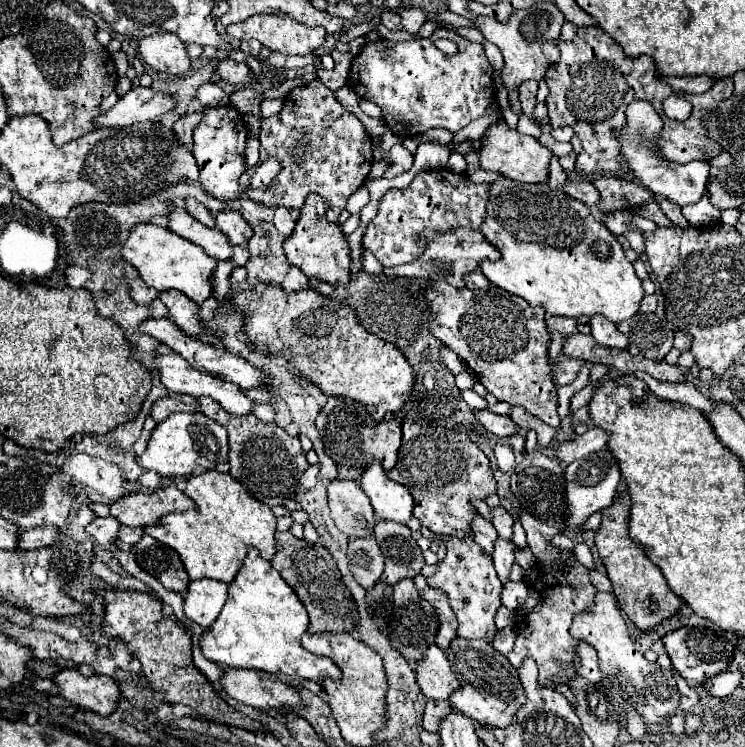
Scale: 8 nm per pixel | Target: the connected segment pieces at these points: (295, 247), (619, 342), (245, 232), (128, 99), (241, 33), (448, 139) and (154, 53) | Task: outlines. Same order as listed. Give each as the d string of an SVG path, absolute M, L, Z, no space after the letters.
M316 193L306 197L306 203L296 221L294 233L284 241L284 253L290 265L302 269L308 279L318 279L330 285L348 285L350 281L350 249L336 223L328 223L324 215L324 199Z
M594 315L590 319L590 325L592 325L592 337L596 339L596 343L604 347L616 347L616 349L628 347L628 339L604 315Z
M220 211L214 215L216 227L228 237L230 245L246 245L252 237L252 227L234 211Z
M150 87L130 89L118 99L118 103L96 117L96 127L130 127L144 121L154 121L168 113L176 105L176 99L170 95L156 93Z
M260 13L254 17L248 17L242 23L234 23L226 27L226 33L234 39L256 39L260 41L264 47L284 53L284 55L308 55L314 49L318 49L324 43L326 31L322 27L308 27L304 23L298 23L296 19L282 15L282 13Z
M428 129L420 139L422 141L432 141L432 143L440 143L440 145L448 145L452 143L452 133L448 129Z
M154 33L140 41L140 55L146 65L158 73L184 77L190 69L190 57L184 43L172 33Z

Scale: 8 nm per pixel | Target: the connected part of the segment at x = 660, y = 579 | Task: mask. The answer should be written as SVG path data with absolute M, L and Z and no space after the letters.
M620 491L614 497L612 505L602 511L602 523L600 529L596 531L594 541L598 555L608 571L608 579L612 581L618 607L640 631L652 631L660 621L672 617L680 609L682 601L670 591L660 569L652 565L646 553L628 537L628 509L630 509L628 491Z

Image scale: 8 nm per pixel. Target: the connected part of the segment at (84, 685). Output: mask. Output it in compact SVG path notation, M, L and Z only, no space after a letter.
M64 669L54 677L54 683L64 699L102 717L112 713L120 699L116 683L106 675L80 675L76 669Z

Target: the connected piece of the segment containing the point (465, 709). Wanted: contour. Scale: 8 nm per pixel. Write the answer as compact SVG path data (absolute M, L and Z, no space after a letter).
M456 637L450 643L446 657L454 675L460 681L460 689L450 695L452 707L460 709L460 713L486 727L508 725L516 709L524 703L524 691L520 689L520 681L516 681L516 669L510 665L510 661L486 641L468 641L462 637Z

